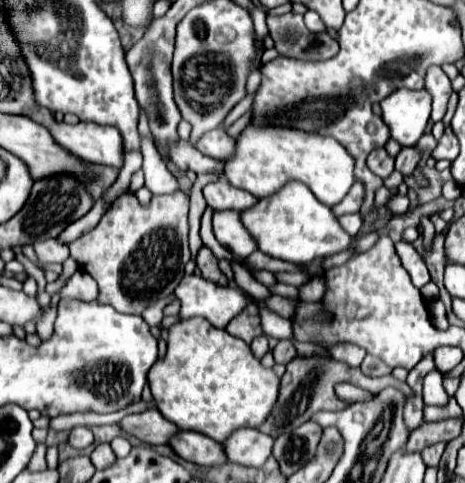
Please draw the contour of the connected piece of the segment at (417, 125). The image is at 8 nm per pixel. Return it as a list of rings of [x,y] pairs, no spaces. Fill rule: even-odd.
[[[398,89],[380,101],[382,119],[390,129],[390,137],[402,147],[416,147],[424,135],[430,117],[430,95],[428,91]]]

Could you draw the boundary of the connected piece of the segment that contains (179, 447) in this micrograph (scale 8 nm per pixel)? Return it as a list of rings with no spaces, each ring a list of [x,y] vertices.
[[[178,431],[178,435],[170,441],[170,447],[182,459],[202,467],[220,467],[228,463],[224,445],[214,443],[214,439],[196,431]]]

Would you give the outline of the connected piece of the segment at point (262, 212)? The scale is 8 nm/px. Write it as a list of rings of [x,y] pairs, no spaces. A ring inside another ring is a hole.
[[[298,181],[286,183],[286,187],[270,199],[260,199],[254,211],[242,211],[242,221],[250,235],[254,235],[262,253],[292,263],[310,263],[318,257],[324,259],[346,251],[352,245],[352,237],[340,227],[332,209],[320,203],[314,193]]]

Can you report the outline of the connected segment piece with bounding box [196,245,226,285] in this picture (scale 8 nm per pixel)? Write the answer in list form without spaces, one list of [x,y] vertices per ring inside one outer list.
[[[206,245],[200,247],[198,257],[196,257],[196,265],[198,265],[198,269],[202,271],[202,277],[226,285],[226,277],[224,277],[224,273],[218,269],[218,259],[214,257],[214,253],[212,253]]]

